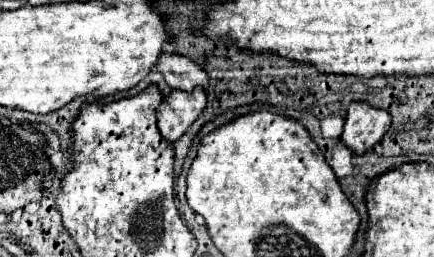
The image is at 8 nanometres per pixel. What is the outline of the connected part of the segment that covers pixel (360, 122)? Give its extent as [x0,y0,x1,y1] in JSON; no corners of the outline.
[341,103,391,155]

